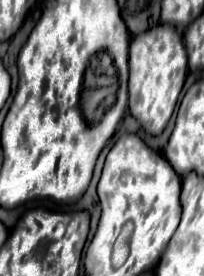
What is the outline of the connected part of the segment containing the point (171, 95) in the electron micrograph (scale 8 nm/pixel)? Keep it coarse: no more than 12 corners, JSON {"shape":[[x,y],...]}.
{"shape":[[158,24],[130,42],[130,114],[156,136],[188,62],[182,36]]}

